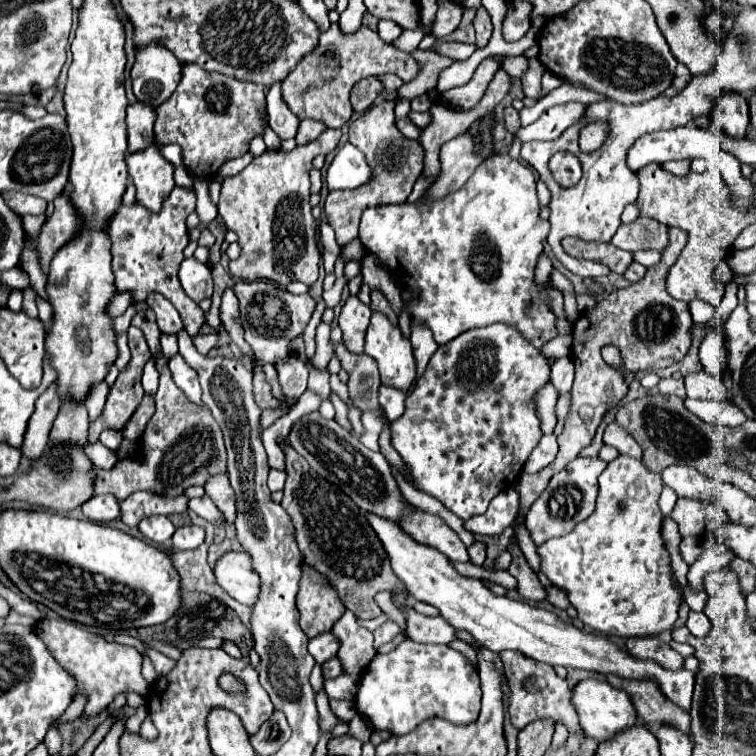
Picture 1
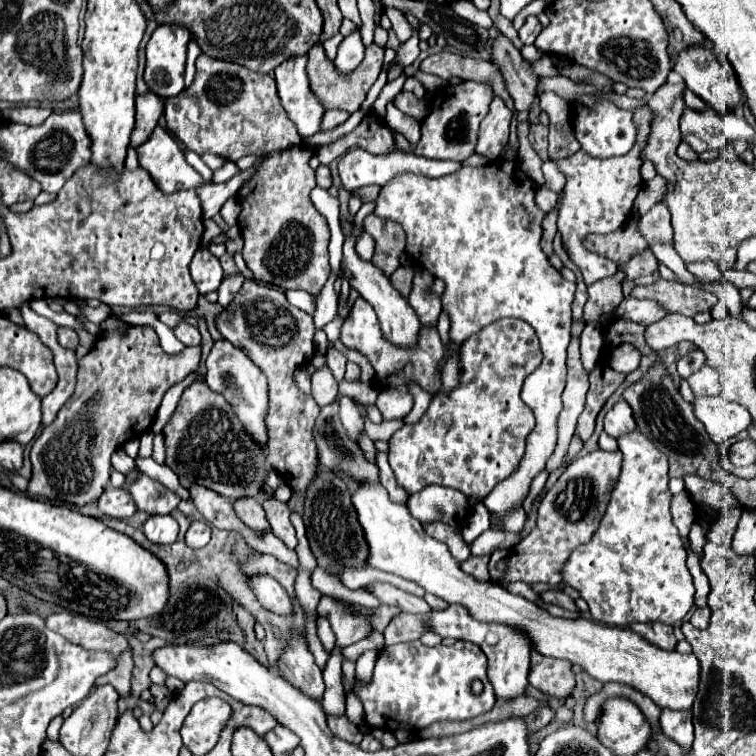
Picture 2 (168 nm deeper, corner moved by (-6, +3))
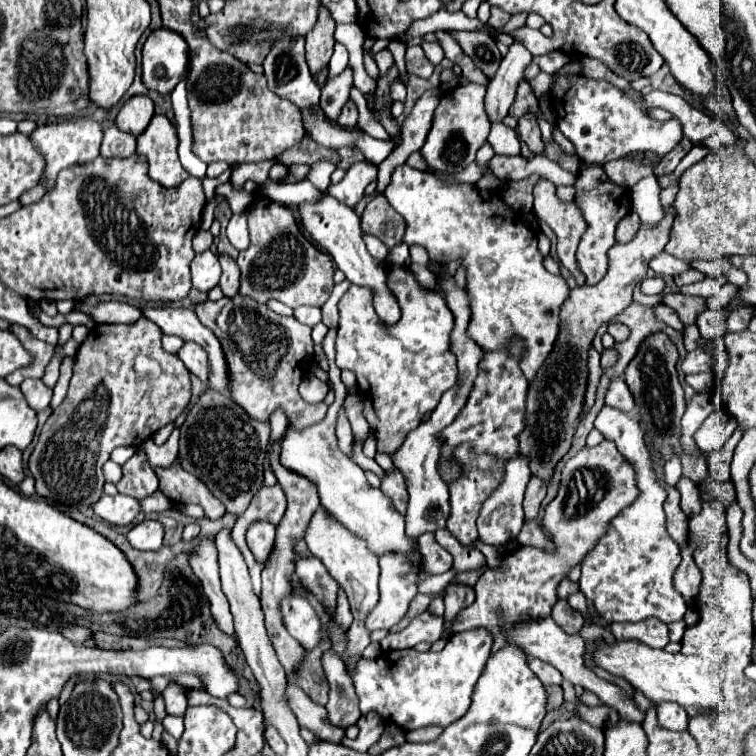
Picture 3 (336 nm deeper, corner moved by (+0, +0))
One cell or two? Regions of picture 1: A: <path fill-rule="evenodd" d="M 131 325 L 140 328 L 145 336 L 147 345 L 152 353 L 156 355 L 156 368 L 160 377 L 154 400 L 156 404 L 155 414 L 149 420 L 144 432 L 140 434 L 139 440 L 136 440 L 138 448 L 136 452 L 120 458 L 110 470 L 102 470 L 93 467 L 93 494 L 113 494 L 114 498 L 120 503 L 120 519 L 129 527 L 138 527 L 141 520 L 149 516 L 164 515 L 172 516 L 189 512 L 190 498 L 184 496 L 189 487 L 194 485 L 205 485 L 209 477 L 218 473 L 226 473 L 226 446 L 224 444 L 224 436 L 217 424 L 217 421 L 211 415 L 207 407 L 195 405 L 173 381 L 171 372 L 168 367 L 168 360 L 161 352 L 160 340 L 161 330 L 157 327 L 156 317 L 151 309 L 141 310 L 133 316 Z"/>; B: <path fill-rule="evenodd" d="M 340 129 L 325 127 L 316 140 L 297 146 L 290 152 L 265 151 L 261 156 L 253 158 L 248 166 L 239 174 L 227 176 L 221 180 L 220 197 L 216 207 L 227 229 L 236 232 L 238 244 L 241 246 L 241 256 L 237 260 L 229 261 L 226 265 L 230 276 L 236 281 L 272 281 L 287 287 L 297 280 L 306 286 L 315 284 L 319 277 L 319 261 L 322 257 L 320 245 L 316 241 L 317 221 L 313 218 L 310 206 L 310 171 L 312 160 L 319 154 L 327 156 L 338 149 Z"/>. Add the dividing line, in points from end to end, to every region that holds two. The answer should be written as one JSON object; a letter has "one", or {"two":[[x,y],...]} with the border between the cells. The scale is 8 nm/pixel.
{"A":{"two":[[182,495],[167,498],[152,491],[137,490],[133,491],[120,503]]},"B":"one"}

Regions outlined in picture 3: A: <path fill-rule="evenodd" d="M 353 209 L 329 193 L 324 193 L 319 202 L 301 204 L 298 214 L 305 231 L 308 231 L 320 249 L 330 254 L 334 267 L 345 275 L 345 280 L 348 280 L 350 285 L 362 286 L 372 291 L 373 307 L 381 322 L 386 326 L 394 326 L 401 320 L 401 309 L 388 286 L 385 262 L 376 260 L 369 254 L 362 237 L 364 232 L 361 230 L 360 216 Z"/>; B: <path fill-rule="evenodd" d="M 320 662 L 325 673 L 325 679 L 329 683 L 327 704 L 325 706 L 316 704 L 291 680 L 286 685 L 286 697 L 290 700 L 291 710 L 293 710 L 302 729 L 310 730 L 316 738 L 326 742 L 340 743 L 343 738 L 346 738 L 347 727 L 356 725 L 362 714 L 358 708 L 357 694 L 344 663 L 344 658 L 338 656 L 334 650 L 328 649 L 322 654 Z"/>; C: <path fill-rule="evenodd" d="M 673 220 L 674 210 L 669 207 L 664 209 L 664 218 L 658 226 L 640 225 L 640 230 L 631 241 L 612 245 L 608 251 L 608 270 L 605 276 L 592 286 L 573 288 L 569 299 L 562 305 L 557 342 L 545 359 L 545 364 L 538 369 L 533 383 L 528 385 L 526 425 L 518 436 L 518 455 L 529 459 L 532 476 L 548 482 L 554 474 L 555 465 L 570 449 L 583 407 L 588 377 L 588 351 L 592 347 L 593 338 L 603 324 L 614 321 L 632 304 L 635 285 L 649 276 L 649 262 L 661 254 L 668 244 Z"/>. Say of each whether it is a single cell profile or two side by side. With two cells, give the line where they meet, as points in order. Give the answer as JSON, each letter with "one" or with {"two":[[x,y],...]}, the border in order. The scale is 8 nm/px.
{"A":"one","B":{"two":[[325,706],[328,720],[335,726],[345,729]]},"C":"one"}

